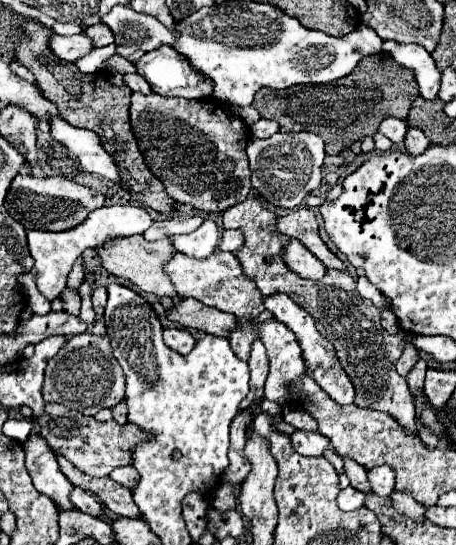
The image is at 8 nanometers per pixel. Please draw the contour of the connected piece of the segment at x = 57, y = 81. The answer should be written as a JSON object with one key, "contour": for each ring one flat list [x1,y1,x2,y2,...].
{"contour":[[26,21,24,25,26,37,20,37,16,43,16,57,18,63,26,65,38,79,38,87,42,95,52,101,58,107,58,115,68,121,74,127,84,127,94,131,106,153,112,155,114,163,118,165,120,173,120,183,122,187,142,205,154,209,156,213,162,213,164,217,174,217,176,215,176,201,166,193,164,185,150,173,150,169,144,163,142,153,138,153,138,143,134,139,132,127,130,127,130,95,132,91,128,87,116,87,108,83,104,73,98,75,84,75,76,69,74,63,58,63,52,61,48,41,52,37,52,31,46,29,44,25,36,21]]}

